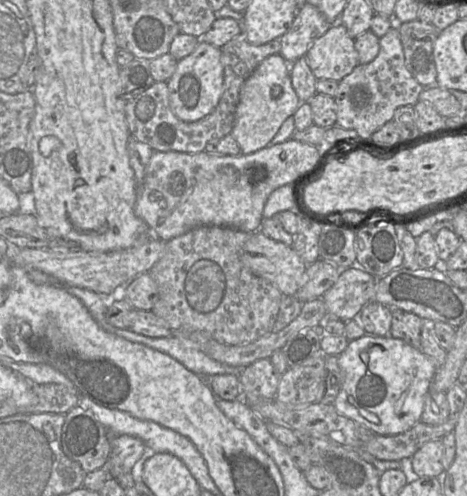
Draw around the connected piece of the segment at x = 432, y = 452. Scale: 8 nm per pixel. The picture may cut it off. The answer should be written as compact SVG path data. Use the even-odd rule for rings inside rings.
M441 439L426 442L411 457L413 471L419 477L441 478L444 473L443 453Z

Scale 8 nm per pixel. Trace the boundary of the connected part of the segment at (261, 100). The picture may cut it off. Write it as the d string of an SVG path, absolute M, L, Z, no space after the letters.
M281 54L264 59L243 83L235 112L231 135L242 154L252 154L269 145L284 121L293 116L302 102L294 91L290 64Z

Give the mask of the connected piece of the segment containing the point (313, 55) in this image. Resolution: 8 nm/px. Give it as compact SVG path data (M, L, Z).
M339 22L331 24L326 33L314 41L305 57L317 80L339 82L359 64L355 39Z

